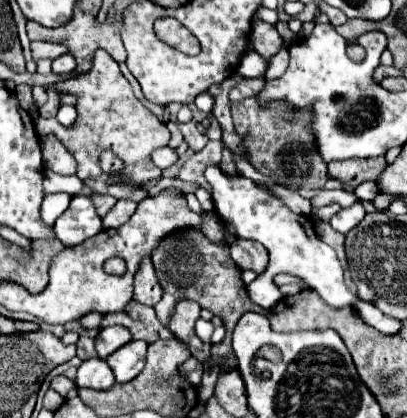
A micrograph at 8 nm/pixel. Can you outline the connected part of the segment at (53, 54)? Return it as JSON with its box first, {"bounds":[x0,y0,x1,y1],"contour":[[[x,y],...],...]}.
{"bounds":[31,41,69,59],"contour":[[[33,41],[31,43],[31,51],[33,51],[33,59],[57,59],[59,55],[67,53],[69,49],[65,45],[59,43],[43,43],[43,41]]]}

